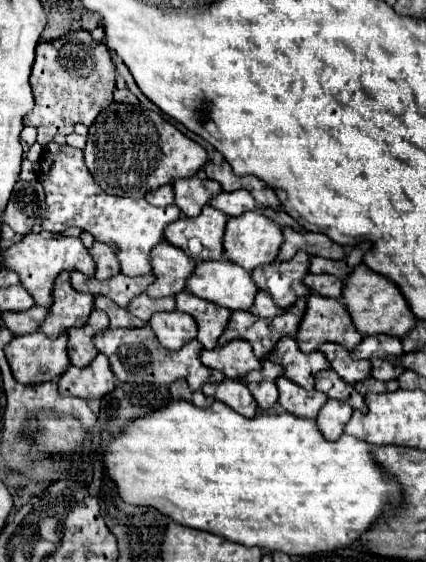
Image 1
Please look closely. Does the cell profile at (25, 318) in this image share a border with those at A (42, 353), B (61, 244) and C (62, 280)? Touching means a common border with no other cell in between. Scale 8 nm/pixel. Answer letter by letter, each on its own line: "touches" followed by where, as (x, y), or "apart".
A: touches (27, 334)
B: touches (41, 306)
C: touches (45, 318)

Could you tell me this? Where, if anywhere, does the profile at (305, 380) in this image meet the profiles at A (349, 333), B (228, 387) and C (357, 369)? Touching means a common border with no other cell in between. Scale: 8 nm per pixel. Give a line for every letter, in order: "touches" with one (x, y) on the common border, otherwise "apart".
A: touches (301, 349)
B: apart
C: touches (325, 357)

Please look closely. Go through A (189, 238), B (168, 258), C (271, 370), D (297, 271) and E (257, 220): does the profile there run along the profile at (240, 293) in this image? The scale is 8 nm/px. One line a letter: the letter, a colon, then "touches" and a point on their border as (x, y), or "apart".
A: touches (210, 259)
B: touches (191, 275)
C: apart
D: touches (253, 281)
E: touches (237, 264)

